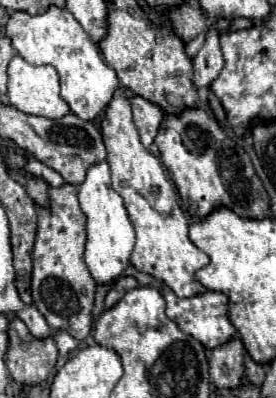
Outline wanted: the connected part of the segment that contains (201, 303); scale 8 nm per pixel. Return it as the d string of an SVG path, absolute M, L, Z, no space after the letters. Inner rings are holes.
M163 289L163 297L167 301L167 315L185 331L191 333L197 341L201 341L205 347L215 349L223 343L227 343L231 337L237 335L237 329L229 321L229 299L223 293L207 291L205 295L195 295L189 299L179 299L171 289Z

